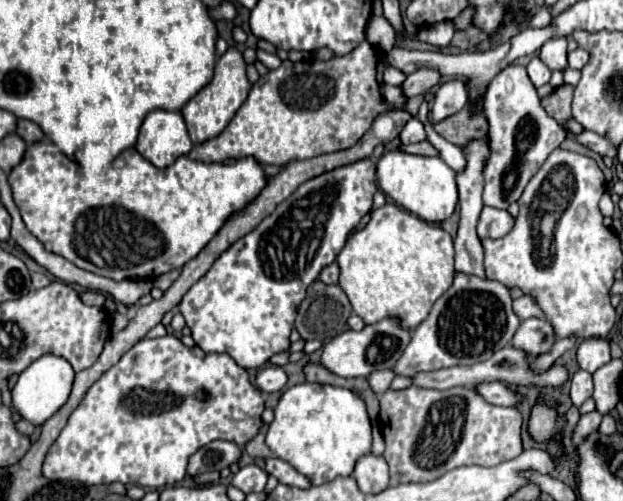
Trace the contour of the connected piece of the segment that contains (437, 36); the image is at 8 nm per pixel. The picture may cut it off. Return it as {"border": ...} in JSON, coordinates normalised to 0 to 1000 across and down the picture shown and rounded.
{"border":[[[713,40],[713,44],[693,48],[693,52],[674,56],[671,80],[674,80],[674,84],[687,84],[687,88],[703,92],[703,96],[713,96],[713,92],[722,88],[726,68],[729,68],[729,48],[726,48],[726,40]]]}

